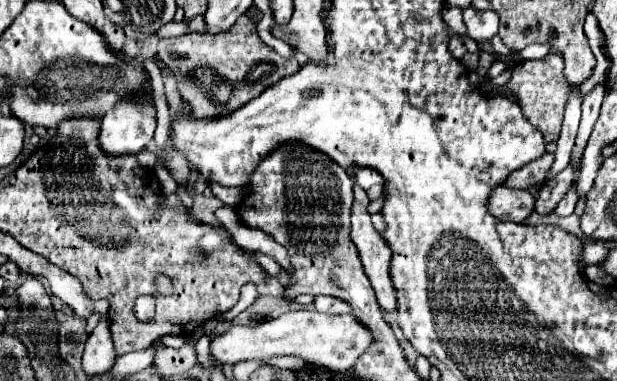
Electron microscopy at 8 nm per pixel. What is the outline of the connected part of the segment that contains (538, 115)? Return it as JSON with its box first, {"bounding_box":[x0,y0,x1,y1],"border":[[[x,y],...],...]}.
{"bounding_box":[508,52,568,144],"border":[[[550,52],[542,60],[520,62],[514,68],[512,80],[508,82],[508,88],[518,96],[518,102],[524,110],[524,116],[528,118],[530,124],[534,124],[544,134],[546,144],[558,140],[560,128],[562,128],[562,118],[564,118],[564,106],[568,102],[568,82],[564,80],[562,68],[564,68],[562,56]]]}

